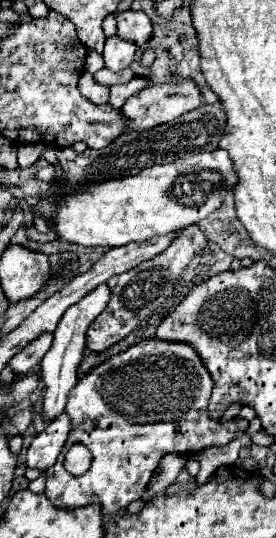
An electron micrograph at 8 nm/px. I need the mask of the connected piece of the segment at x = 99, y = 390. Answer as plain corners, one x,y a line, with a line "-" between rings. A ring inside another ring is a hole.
146,338
124,352
108,358
100,366
92,368
88,374
84,374
78,384
70,390
66,414
70,416
72,430
68,434
68,440
56,460
54,466
44,470
46,474
46,496
52,500
54,506
60,506
64,510
74,510
92,504
94,500
100,502
104,516
118,516
130,502
140,500
146,492
160,460
174,452
182,456
194,456
210,446
226,446
228,442
240,438
248,430
248,420
242,418
230,418
226,422
210,420
206,406
212,392
212,376
206,372
206,366
202,364
202,358
190,344
172,342
172,340
158,340
158,338
-
82,442
92,452
92,464
90,470
82,476
72,476
62,468
66,450
74,444

